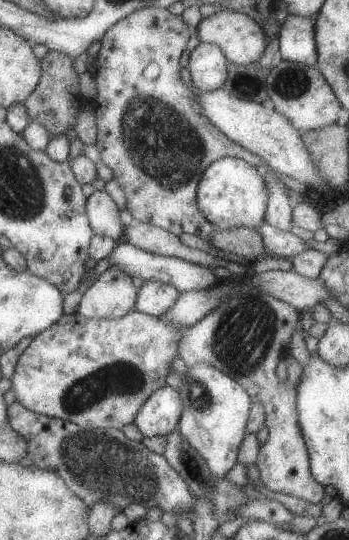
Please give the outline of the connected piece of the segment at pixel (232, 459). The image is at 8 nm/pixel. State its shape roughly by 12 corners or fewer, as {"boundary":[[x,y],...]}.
{"boundary":[[213,366],[187,367],[176,431],[214,478],[237,462],[251,398]]}

